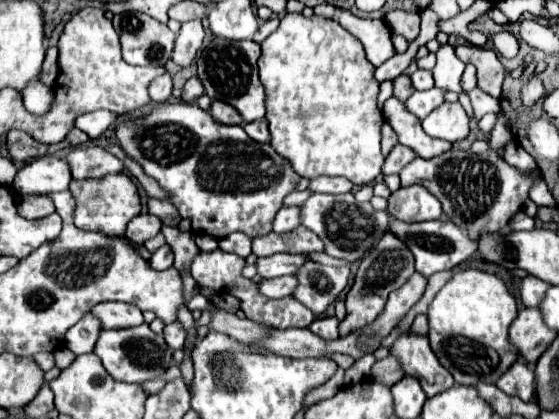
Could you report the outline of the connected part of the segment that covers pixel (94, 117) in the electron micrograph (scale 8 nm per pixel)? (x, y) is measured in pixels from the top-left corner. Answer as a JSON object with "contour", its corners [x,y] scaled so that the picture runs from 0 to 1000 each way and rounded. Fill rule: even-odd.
{"contour":[[[172,263],[172,267],[157,267],[157,272],[147,272],[143,282],[136,282],[136,305],[143,305],[165,334],[172,334],[204,296],[204,286],[208,286],[208,272],[200,272],[193,263]]]}

